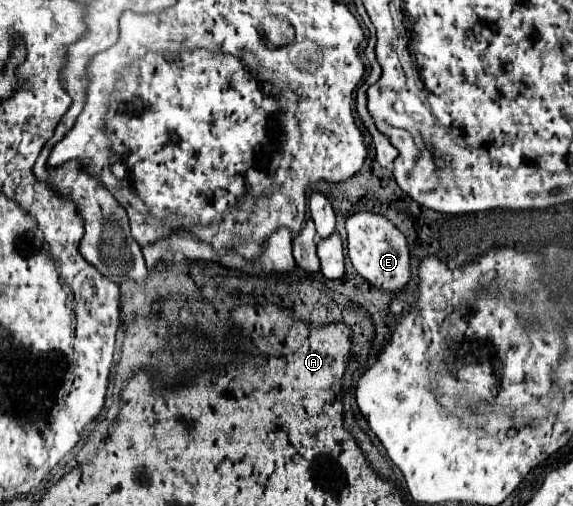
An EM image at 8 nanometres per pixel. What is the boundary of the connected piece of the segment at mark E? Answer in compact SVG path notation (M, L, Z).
M358 212L346 220L348 256L356 272L384 292L398 292L410 282L410 250L406 236L384 216Z

